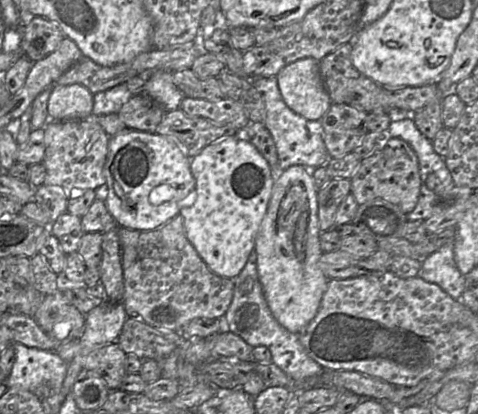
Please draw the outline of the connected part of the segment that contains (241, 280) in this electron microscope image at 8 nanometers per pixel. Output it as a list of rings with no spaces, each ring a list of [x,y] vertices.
[[[254,249],[243,270],[233,280],[235,284],[234,297],[223,317],[223,330],[240,336],[253,347],[260,345],[268,347],[272,353],[272,363],[293,379],[294,387],[300,382],[306,382],[307,379],[319,377],[324,372],[324,368],[309,356],[300,341],[299,334],[287,330],[273,316],[259,280],[257,256]]]

